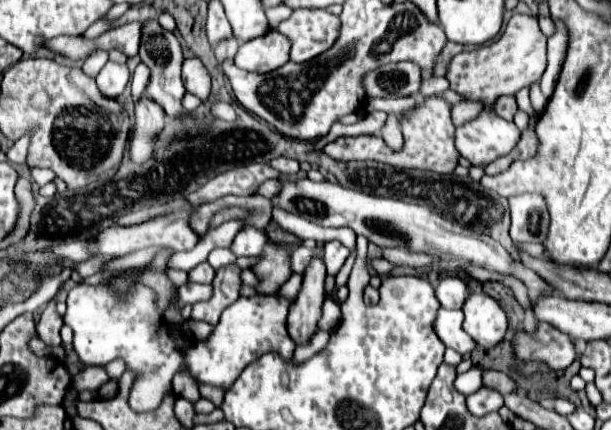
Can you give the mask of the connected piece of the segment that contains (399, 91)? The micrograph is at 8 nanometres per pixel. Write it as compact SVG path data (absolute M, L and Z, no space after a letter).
M411 61L389 63L385 71L371 71L363 79L367 97L409 97L421 87L421 69Z

